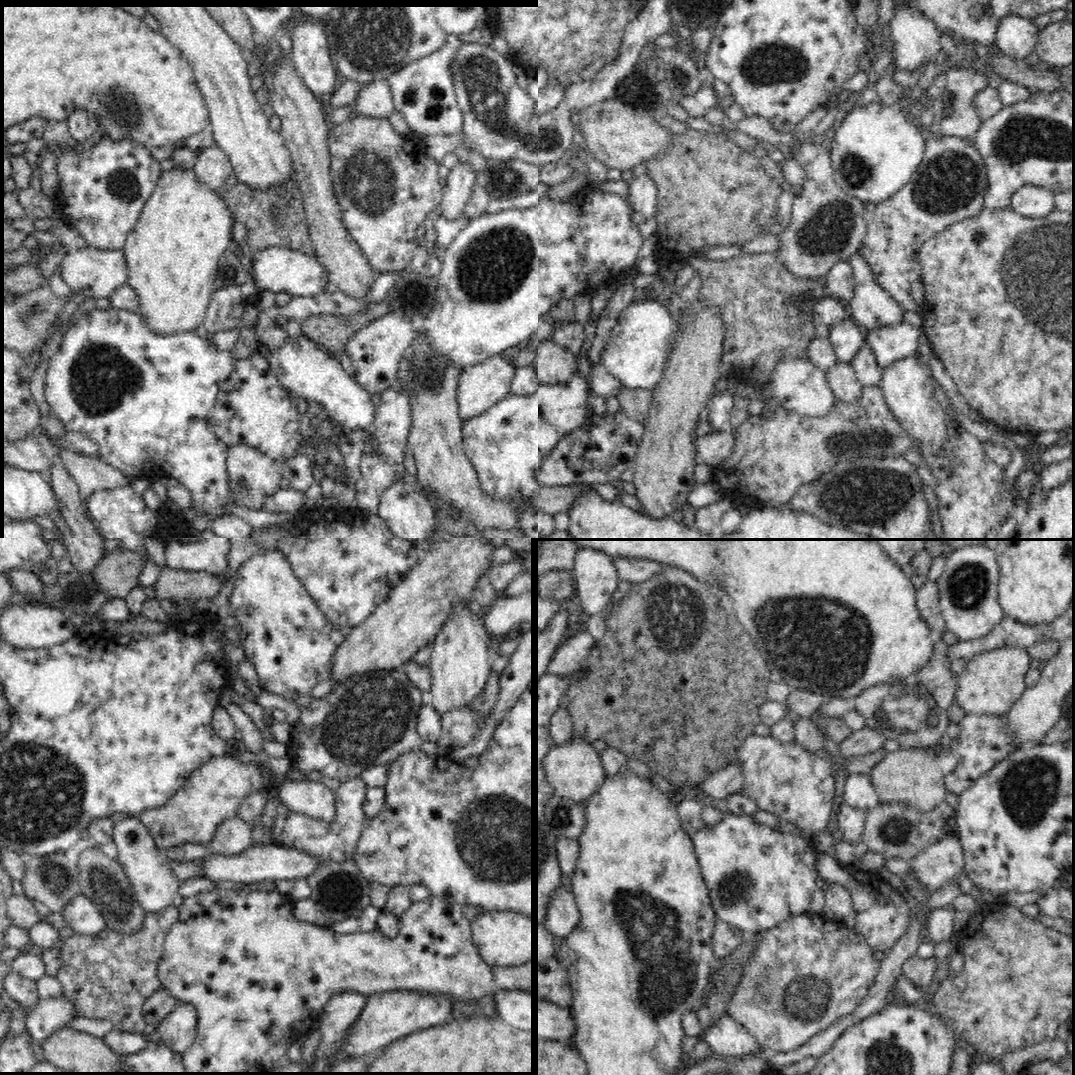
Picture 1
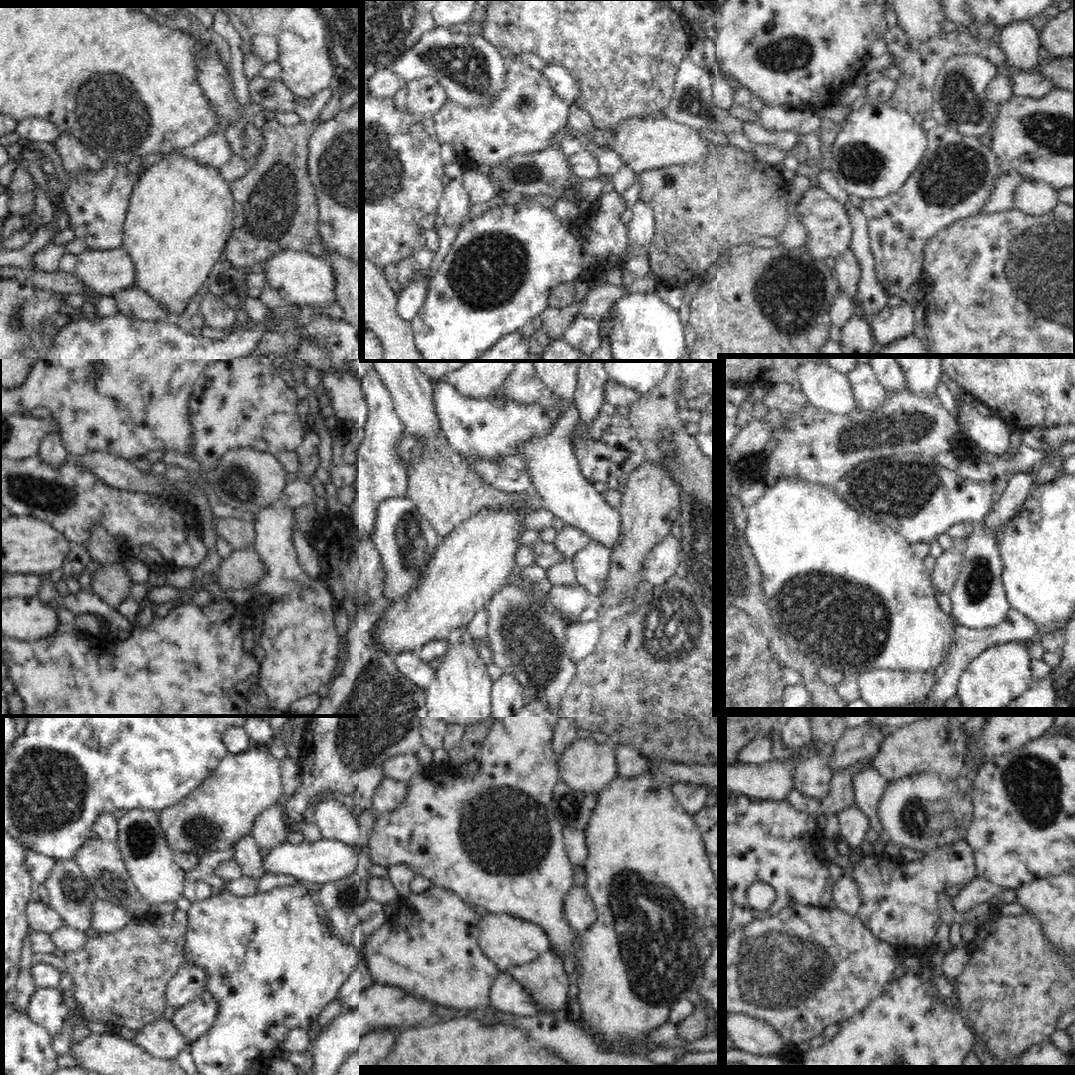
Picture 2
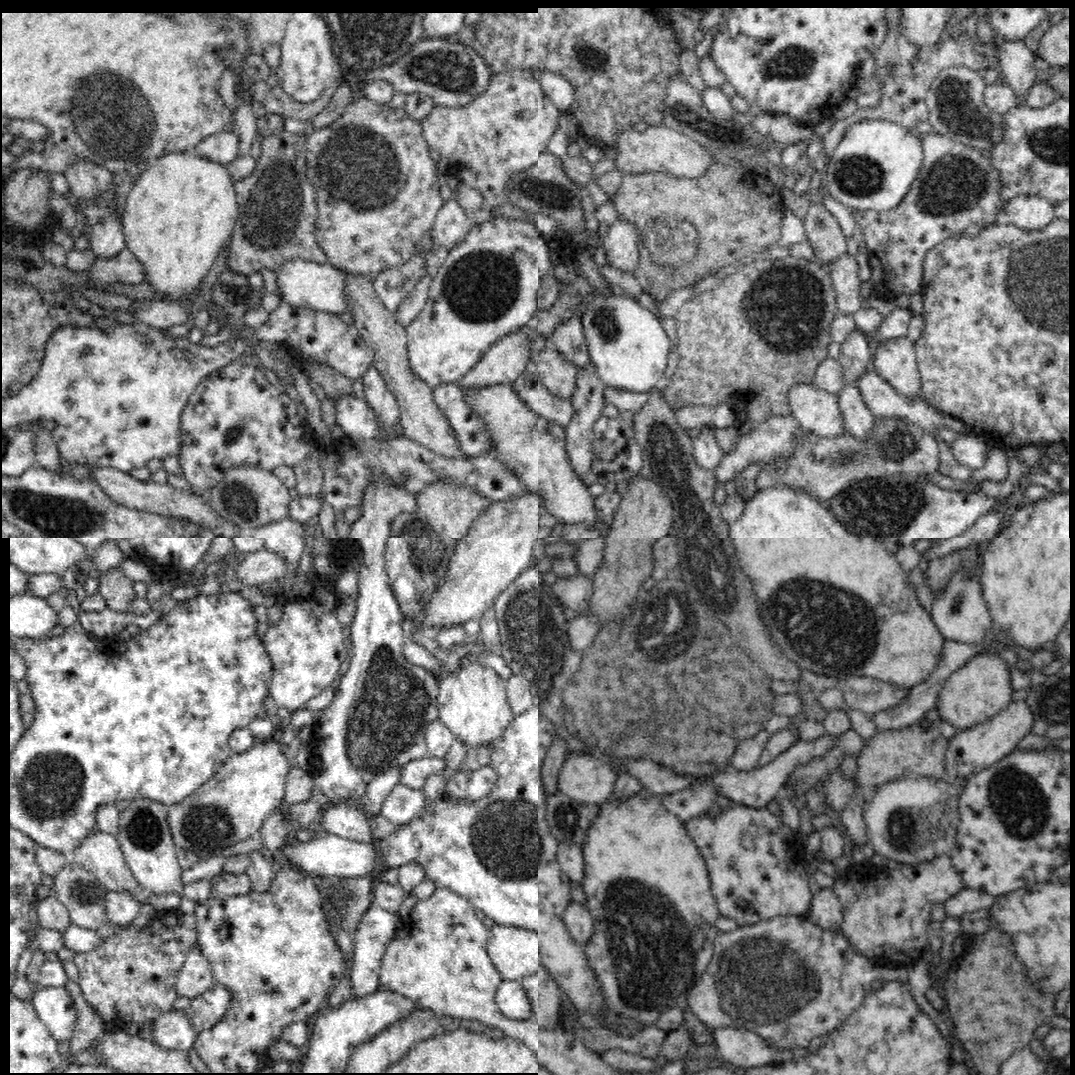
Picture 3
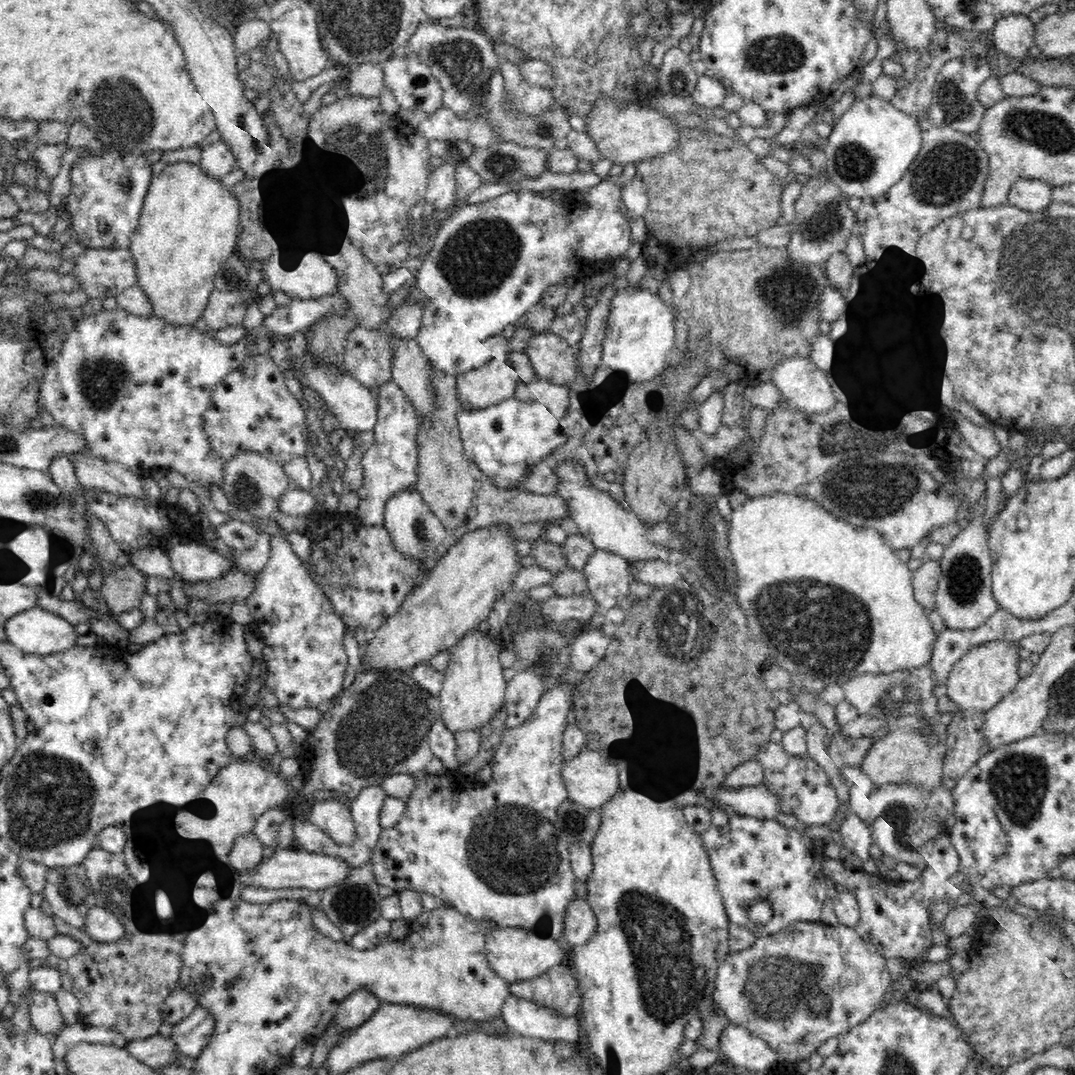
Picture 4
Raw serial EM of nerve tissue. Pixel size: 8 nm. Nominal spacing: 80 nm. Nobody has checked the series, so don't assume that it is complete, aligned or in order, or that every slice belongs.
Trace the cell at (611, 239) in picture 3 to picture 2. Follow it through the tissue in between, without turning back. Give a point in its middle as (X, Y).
(642, 229)

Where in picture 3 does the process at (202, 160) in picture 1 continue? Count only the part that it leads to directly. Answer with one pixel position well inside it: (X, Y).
(223, 148)

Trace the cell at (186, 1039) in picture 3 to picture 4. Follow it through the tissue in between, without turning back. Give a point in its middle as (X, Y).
(158, 1051)

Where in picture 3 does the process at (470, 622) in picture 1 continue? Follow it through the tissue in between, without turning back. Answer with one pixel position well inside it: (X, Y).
(473, 703)

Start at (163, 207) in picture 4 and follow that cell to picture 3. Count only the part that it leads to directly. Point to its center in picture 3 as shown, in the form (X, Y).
(177, 216)

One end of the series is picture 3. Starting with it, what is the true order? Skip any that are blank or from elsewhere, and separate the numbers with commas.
3, 2, 4, 1

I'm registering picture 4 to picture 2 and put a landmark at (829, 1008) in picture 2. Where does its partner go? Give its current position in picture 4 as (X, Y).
(826, 1025)

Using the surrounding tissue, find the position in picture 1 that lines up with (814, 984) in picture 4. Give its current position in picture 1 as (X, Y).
(804, 980)

